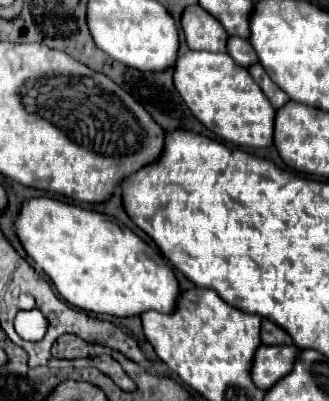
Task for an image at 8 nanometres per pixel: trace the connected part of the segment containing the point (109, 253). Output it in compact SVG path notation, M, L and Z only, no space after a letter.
M49 197L29 199L19 213L17 235L35 265L49 275L59 295L73 307L115 317L177 309L181 289L173 269L129 227L123 231L103 213Z

